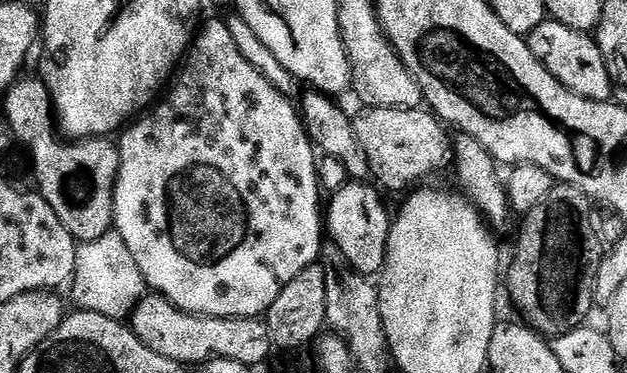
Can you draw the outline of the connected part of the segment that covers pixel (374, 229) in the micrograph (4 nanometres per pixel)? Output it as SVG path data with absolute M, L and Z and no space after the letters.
M349 181L332 194L332 201L325 213L325 225L334 246L346 257L351 267L368 277L382 272L387 256L388 235L393 219L383 198L384 194L374 184Z

